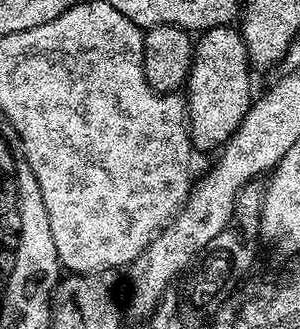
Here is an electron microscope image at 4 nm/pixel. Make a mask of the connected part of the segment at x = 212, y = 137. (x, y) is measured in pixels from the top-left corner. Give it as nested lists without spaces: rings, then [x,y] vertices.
[[[238,27],[211,28],[194,41],[195,55],[191,73],[187,75],[185,99],[187,101],[187,127],[191,134],[191,147],[203,152],[210,148],[222,149],[241,126],[251,108],[251,72],[247,47]]]

